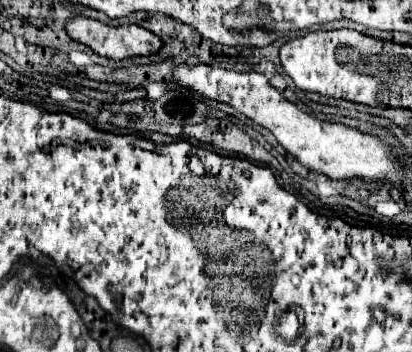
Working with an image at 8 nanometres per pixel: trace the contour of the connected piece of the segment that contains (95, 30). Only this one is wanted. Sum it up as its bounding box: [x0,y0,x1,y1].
[65,16,161,60]

